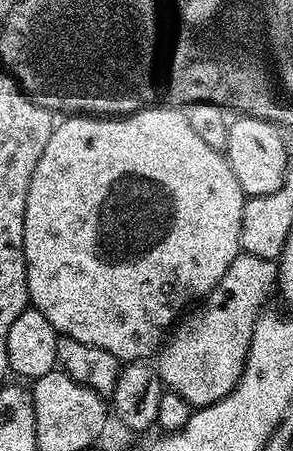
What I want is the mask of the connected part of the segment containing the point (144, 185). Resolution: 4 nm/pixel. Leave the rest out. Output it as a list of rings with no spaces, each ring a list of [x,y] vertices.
[[[148,107],[118,119],[71,115],[60,121],[63,122],[60,125],[58,122],[52,128],[49,143],[45,143],[41,159],[37,159],[33,179],[29,179],[23,232],[23,250],[27,264],[27,300],[30,308],[41,311],[41,315],[45,315],[49,323],[53,323],[56,333],[69,339],[77,339],[77,343],[101,347],[101,351],[109,351],[109,355],[116,357],[120,363],[147,361],[158,354],[180,314],[211,293],[213,287],[217,287],[221,275],[229,271],[229,263],[237,259],[241,251],[241,211],[245,200],[241,183],[237,183],[237,175],[233,175],[226,156],[220,150],[209,147],[209,143],[205,143],[205,139],[201,139],[201,135],[197,135],[197,131],[189,127],[186,112],[178,108]]]

